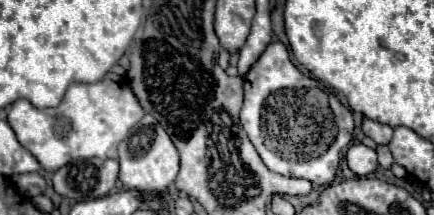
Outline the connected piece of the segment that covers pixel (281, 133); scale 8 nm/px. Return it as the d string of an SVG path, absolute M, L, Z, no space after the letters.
M281 42L269 44L245 74L245 102L239 120L269 170L287 178L305 178L319 186L333 182L341 160L341 150L353 138L353 112L343 106L319 80L301 74L291 62L287 46Z

